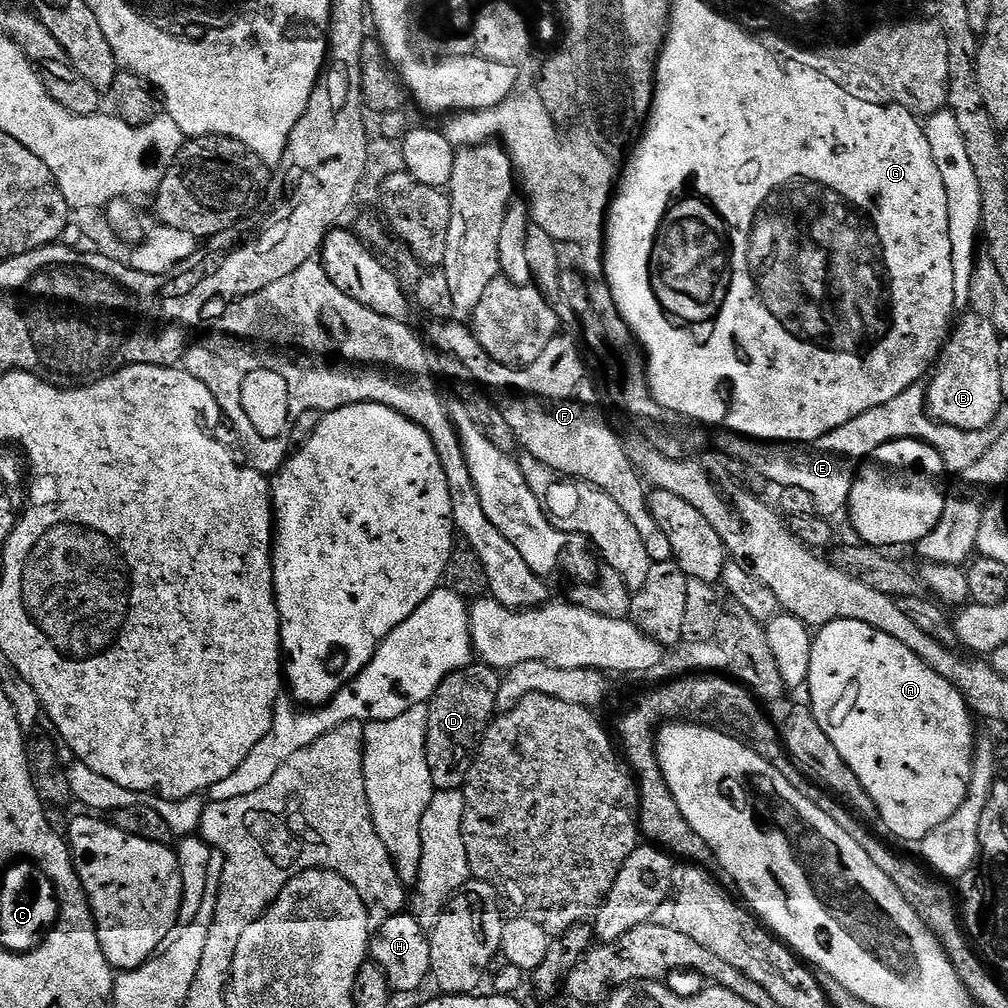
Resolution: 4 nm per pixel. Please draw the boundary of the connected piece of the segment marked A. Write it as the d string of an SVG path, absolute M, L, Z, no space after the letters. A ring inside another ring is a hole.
M862 621L830 622L815 633L807 688L806 700L814 718L818 718L818 726L826 730L846 766L858 774L858 782L870 794L879 819L884 819L885 826L898 839L924 840L962 806L972 773L974 713L950 682L930 670L897 638Z

